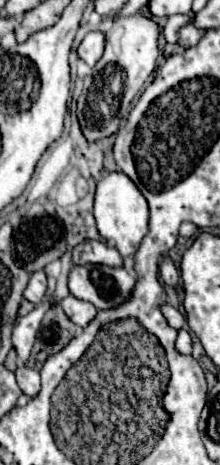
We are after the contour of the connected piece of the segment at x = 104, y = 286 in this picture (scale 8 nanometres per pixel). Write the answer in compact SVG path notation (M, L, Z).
M83 265L69 273L69 291L81 301L93 303L99 311L115 309L131 297L137 279L123 267Z

